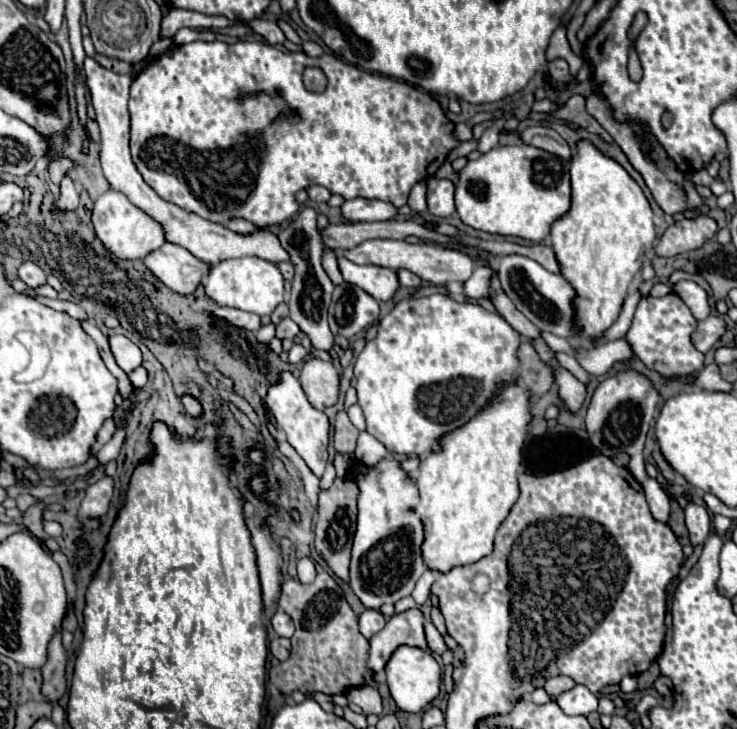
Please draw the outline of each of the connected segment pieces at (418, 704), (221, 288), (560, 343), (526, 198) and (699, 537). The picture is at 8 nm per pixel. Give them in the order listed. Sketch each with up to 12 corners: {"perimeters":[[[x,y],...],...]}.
{"perimeters":[[[400,646],[386,666],[392,698],[422,712],[440,692],[430,652]],[[262,258],[212,266],[218,306],[260,316],[284,300],[278,266]],[[542,332],[554,352],[576,356],[592,376],[602,376],[636,354],[626,338],[586,346]],[[528,144],[460,170],[464,224],[536,244],[570,210],[570,164]],[[688,504],[686,526],[692,546],[710,536],[708,508]]]}

